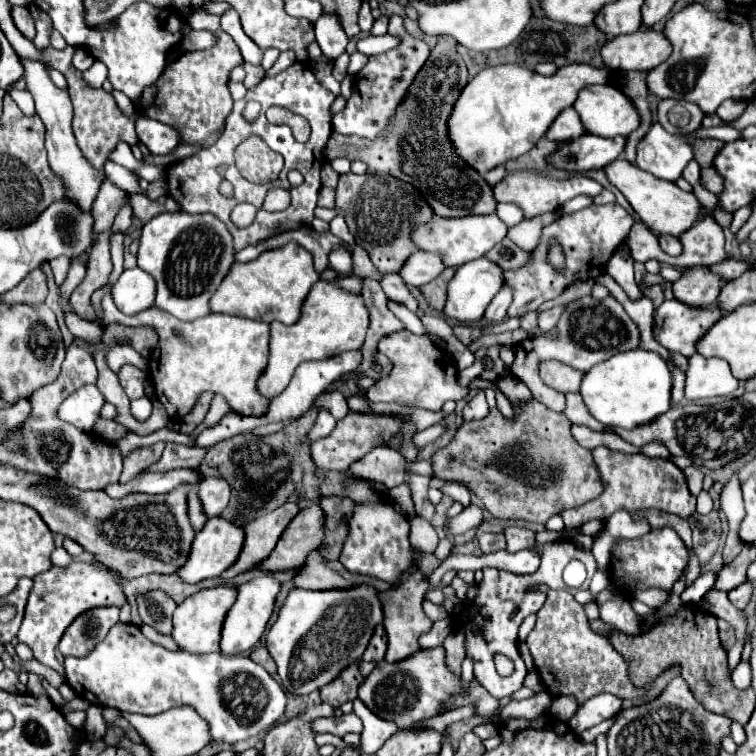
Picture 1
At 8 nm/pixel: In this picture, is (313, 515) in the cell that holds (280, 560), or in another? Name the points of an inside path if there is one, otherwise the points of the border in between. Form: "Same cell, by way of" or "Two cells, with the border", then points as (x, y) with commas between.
Same cell, by way of (303, 542)

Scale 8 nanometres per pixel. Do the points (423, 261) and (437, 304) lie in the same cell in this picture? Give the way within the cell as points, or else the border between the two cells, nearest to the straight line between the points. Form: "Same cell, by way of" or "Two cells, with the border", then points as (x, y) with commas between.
Two cells, with the border (419, 287), (423, 286), (424, 284), (428, 284), (428, 282), (432, 282), (432, 280), (435, 280), (447, 267)

